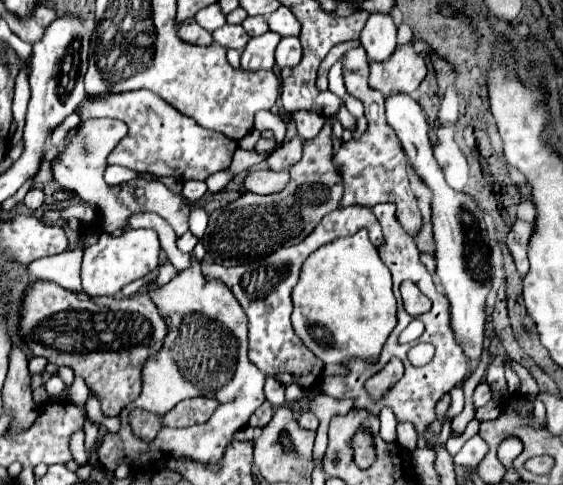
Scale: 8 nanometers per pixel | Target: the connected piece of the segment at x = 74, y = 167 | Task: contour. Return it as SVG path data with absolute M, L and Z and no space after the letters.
M95 118L87 120L77 128L77 134L71 138L65 138L63 150L59 158L53 162L53 176L55 182L65 188L75 192L79 198L83 198L89 204L95 204L101 214L103 214L103 230L113 232L119 226L127 224L127 218L135 212L155 212L163 216L177 236L183 236L189 230L189 206L181 200L179 194L173 194L169 188L165 188L161 182L147 182L143 178L129 180L117 186L109 186L103 180L103 170L107 166L107 154L115 144L121 142L121 138L127 134L127 126L121 120L111 120L111 118Z

